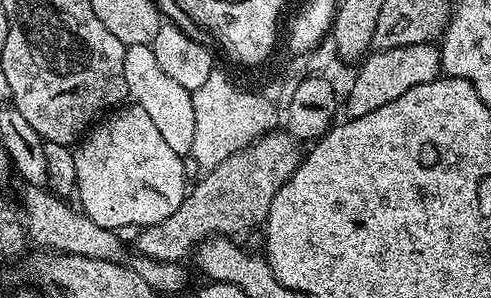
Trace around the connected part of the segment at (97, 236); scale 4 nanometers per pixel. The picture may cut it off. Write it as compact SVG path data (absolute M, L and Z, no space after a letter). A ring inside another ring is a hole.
M25 184L24 205L22 204L22 220L26 237L44 251L53 253L70 253L86 255L90 259L102 259L106 263L125 264L129 260L128 249L119 232L115 229L98 227L94 219L87 217L83 211L68 206L67 200L61 199L43 185ZM76 212L76 213L75 213Z

